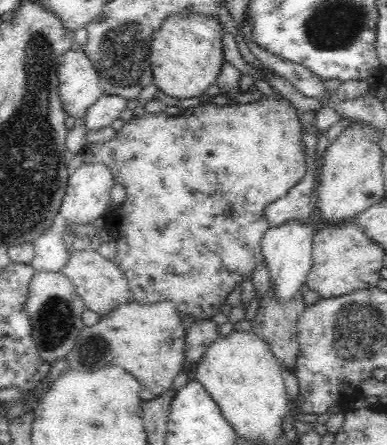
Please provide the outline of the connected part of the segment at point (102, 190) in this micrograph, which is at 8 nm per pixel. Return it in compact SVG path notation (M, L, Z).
M81 164L69 176L67 191L59 208L59 216L67 225L93 224L110 210L110 188L115 184L112 173L103 164Z

